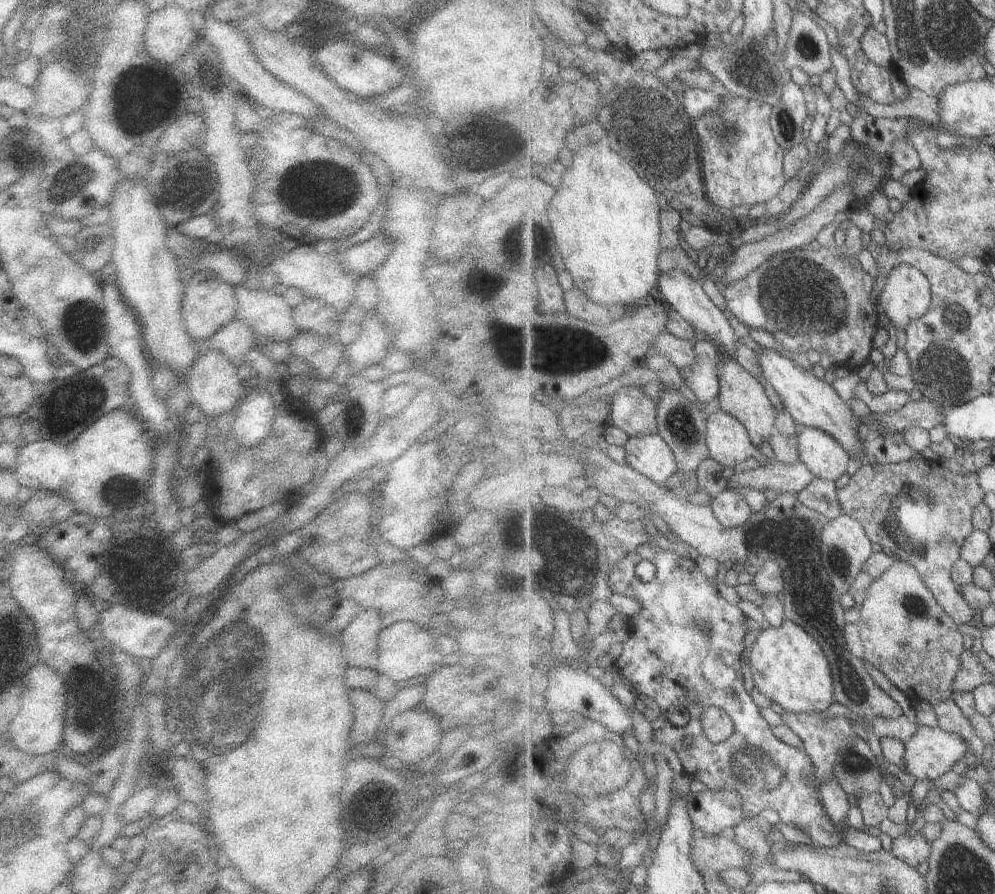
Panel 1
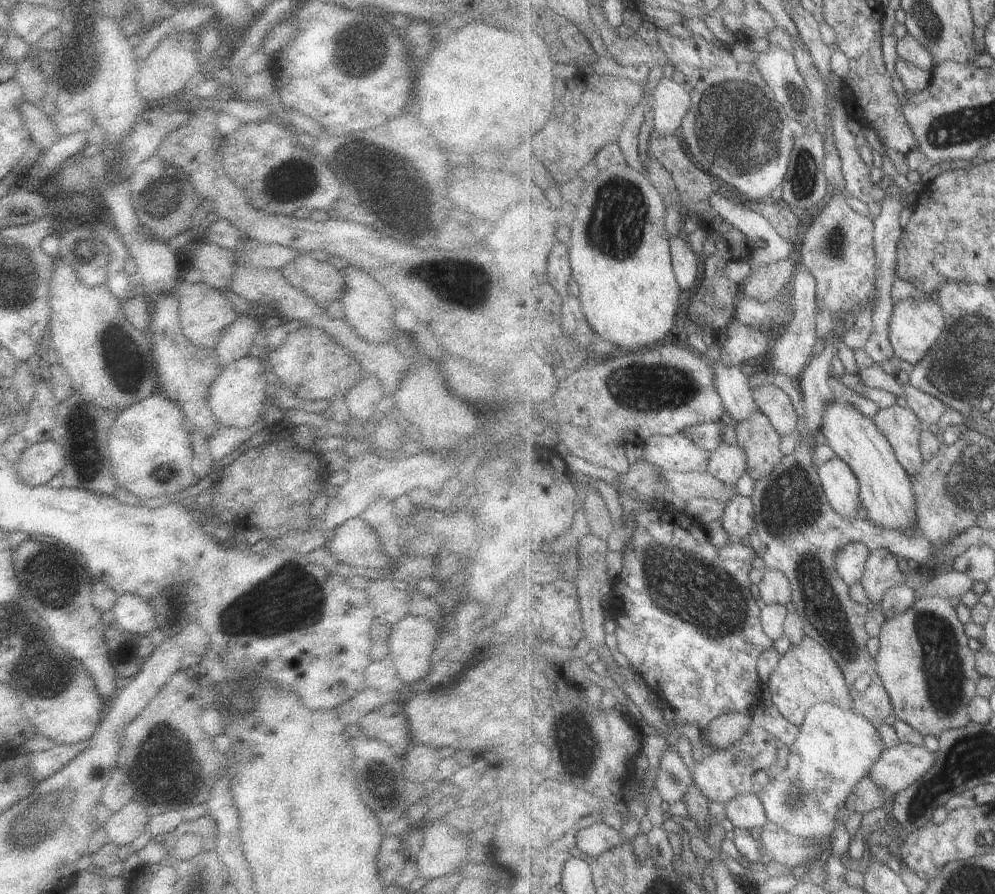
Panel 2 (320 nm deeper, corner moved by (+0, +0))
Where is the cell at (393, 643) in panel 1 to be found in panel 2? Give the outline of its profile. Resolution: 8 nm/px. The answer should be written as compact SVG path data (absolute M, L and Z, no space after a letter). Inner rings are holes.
M408 613L391 627L388 654L403 682L417 682L429 672L429 660L439 640L439 627L435 626L423 616Z

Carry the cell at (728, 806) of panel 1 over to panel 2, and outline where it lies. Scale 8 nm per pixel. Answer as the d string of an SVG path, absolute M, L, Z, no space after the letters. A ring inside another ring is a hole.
M755 721L745 736L731 744L729 748L719 752L708 751L693 767L693 781L697 788L707 796L709 802L727 804L741 794L757 794L761 796L773 780L781 777L788 768L790 746L777 740L773 734L765 730L762 721Z

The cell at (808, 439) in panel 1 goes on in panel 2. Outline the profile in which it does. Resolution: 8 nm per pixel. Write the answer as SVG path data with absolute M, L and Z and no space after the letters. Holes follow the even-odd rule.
M835 456L818 468L821 484L831 505L841 516L854 518L862 505L860 481L849 464Z

